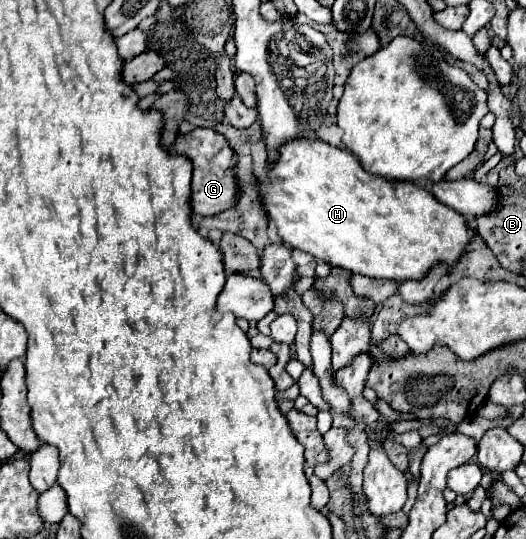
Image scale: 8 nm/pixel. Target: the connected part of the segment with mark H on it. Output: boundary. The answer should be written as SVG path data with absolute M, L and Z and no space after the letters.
M298 139L282 145L280 161L268 169L268 185L260 185L264 209L274 219L278 237L286 245L310 253L328 265L366 277L390 279L396 283L412 279L420 281L438 263L454 267L460 257L468 253L468 245L472 241L470 225L462 215L478 217L496 209L496 187L488 183L476 183L474 179L438 181L434 183L432 193L412 181L386 181L374 177L362 169L360 161L350 151L332 147L318 139Z

